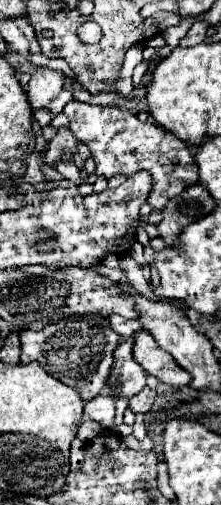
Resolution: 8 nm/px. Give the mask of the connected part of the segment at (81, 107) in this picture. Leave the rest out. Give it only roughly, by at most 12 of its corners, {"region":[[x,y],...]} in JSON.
{"region":[[67,102],[97,174],[149,170],[153,198],[197,182],[185,142],[135,112]]}

